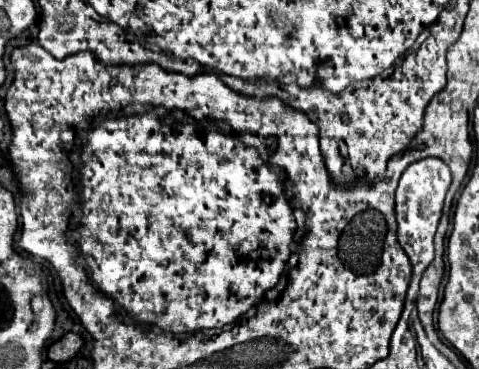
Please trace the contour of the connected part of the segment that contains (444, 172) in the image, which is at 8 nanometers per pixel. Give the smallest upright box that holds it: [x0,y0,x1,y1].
[395,158,452,300]

